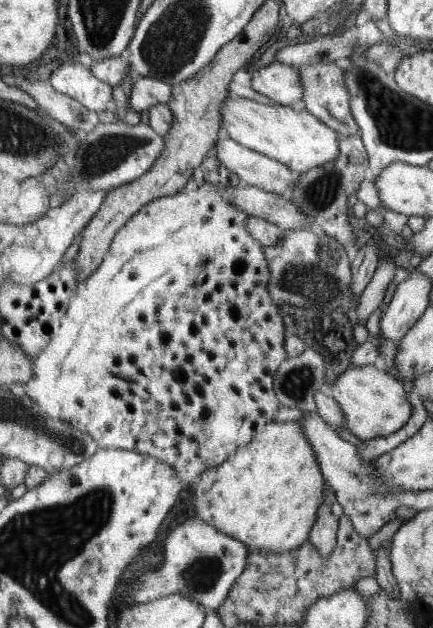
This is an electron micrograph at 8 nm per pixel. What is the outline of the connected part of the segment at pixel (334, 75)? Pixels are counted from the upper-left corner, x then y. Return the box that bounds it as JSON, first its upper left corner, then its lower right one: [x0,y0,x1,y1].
[298,63,359,137]

